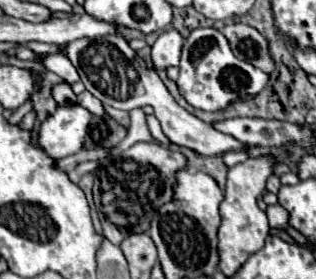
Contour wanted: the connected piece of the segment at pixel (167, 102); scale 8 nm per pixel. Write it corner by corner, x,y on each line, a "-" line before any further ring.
107,35
107,37
83,37
67,45
67,57
75,65
75,69
81,75
81,81
85,83
85,89
91,91
97,99
103,101
103,105
111,105
117,109
131,111
135,107
151,105
155,109
155,117
159,119
163,133
167,139
175,145
189,147
197,151
199,155
217,155
225,151
237,151
247,149
245,143
239,143
237,139
217,131
213,125
201,121
199,117
191,115
183,107
175,103
175,99
165,89
163,81
159,79
157,71
147,67
145,61
129,47
129,43
121,35

